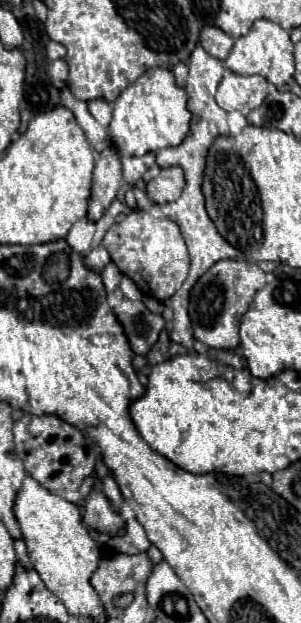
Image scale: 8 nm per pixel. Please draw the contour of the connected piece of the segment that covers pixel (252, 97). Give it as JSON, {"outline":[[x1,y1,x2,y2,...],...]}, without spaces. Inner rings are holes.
{"outline":[[224,70,224,76,218,84,218,90,212,94,216,104,230,112,238,110,244,117,258,108,268,92,268,82,262,76,240,76,230,70]]}

